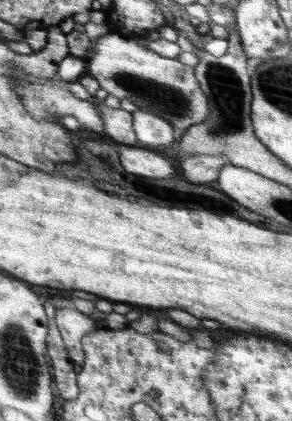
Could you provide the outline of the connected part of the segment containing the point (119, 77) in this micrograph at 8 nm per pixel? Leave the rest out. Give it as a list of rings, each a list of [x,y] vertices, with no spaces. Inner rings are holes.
[[[116,33],[100,36],[92,50],[93,54],[87,57],[90,76],[99,81],[100,87],[120,100],[132,101],[138,110],[148,110],[168,120],[174,127],[176,142],[190,126],[207,118],[209,98],[201,90],[191,66],[161,57],[140,46],[136,39]]]

